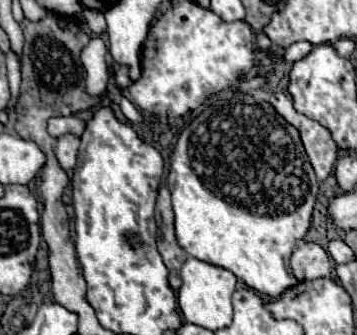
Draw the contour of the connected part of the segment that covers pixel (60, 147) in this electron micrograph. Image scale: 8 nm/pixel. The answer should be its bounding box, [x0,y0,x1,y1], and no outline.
[54,134,80,170]

